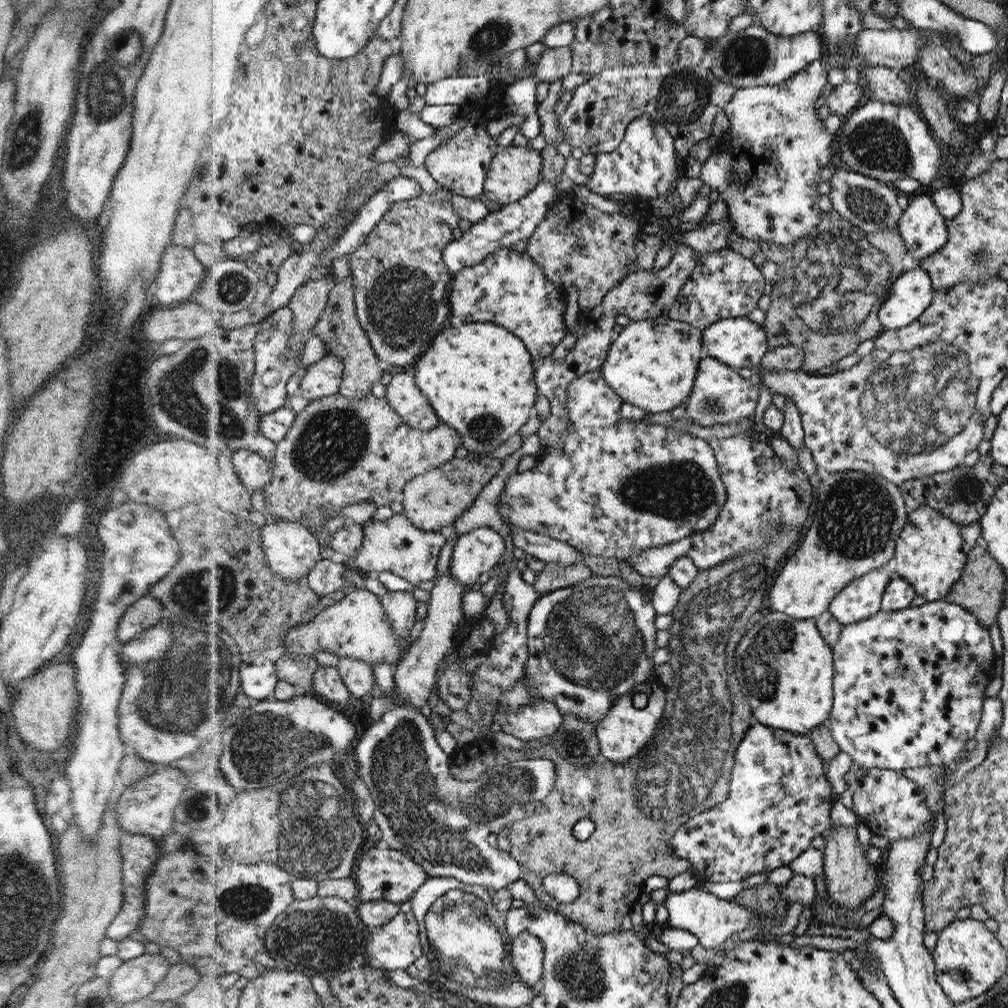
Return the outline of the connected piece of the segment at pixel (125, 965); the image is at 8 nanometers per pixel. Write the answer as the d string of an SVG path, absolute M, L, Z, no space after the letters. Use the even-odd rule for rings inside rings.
M144 953L138 958L125 960L118 967L116 973L108 979L110 996L119 1003L134 1003L144 997L150 997L151 992L154 992L156 986L167 976L168 970L171 967L170 961L160 953L155 955Z

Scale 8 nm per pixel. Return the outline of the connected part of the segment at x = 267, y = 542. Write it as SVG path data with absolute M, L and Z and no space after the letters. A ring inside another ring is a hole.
M285 520L284 522L271 521L265 526L263 532L263 547L267 554L270 568L279 574L280 578L297 583L311 574L313 568L324 558L322 556L322 545L315 532L305 524Z

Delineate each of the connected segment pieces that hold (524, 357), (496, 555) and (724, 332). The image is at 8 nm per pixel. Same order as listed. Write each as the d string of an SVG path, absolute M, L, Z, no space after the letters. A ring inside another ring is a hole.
M474 322L464 323L460 328L447 325L436 344L415 365L414 375L444 424L456 428L461 436L461 446L469 450L471 456L477 457L481 452L496 450L518 433L530 418L530 410L538 396L532 370L527 346L518 336L494 323Z
M489 526L475 528L458 537L450 565L464 586L472 587L480 574L488 575L506 550L504 538Z
M747 317L722 319L703 330L703 341L708 347L709 356L734 368L755 369L761 366L763 356L770 349L767 332L763 326Z

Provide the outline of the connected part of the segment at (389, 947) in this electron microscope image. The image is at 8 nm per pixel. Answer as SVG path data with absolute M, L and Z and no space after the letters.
M401 912L388 924L370 929L368 963L384 970L408 970L425 956L423 937L424 932L415 913Z

